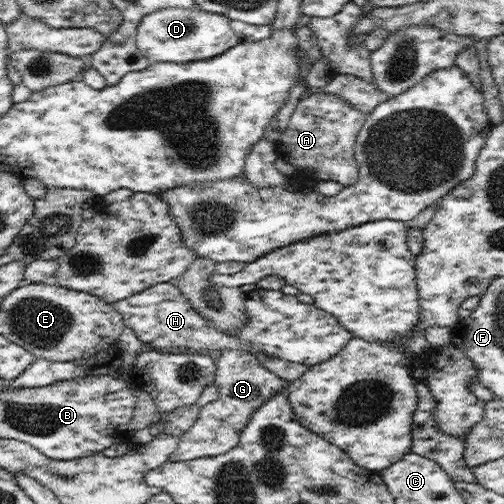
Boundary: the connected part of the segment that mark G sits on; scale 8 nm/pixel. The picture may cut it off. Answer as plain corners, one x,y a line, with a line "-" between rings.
225,348
215,354
215,359
217,373
214,385
217,387
219,397
216,401
208,403
200,409
196,422
180,437
177,449
170,454
170,462
226,454
226,452
232,450
238,444
240,433
244,430
250,417
258,408
281,390
286,390
289,385
289,381
280,378
277,374
270,372
265,366
262,366
252,352
246,350
228,350

